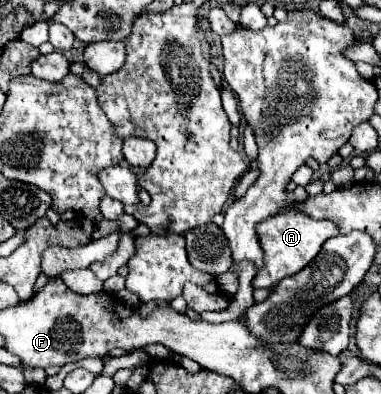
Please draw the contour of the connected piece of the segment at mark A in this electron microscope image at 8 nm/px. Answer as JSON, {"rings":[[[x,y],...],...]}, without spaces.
{"rings":[[[285,210],[259,222],[257,236],[265,252],[263,254],[265,266],[253,278],[253,288],[273,288],[285,276],[293,276],[295,272],[303,270],[317,256],[323,242],[335,234],[339,234],[339,230],[331,220],[315,220],[299,210]]]}

